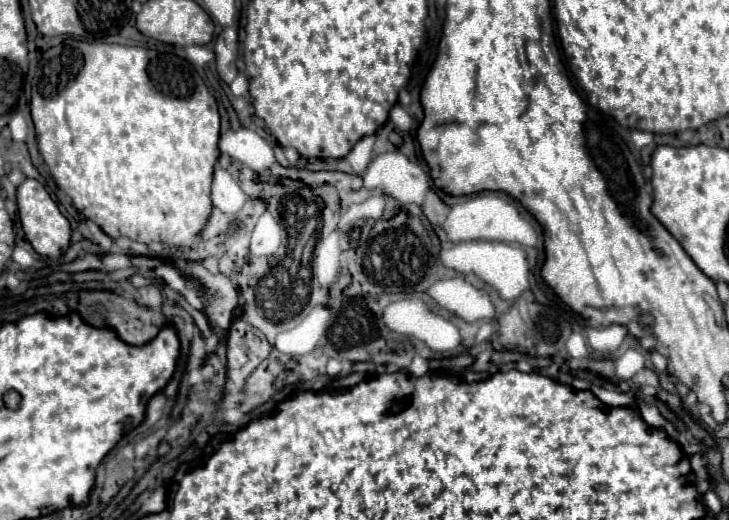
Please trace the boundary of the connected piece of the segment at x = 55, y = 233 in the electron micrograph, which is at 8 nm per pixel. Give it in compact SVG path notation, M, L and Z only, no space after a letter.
M37 179L23 181L17 189L17 205L19 205L19 219L23 225L25 237L33 245L33 249L45 257L53 257L53 259L61 257L69 247L71 227L69 227L69 221L61 215L57 203L49 197L47 189Z

